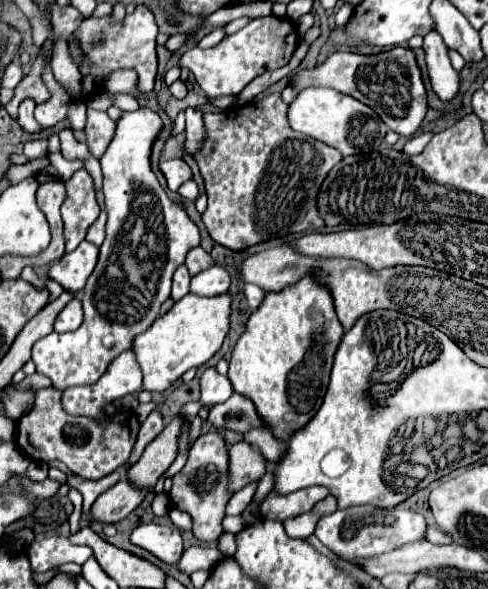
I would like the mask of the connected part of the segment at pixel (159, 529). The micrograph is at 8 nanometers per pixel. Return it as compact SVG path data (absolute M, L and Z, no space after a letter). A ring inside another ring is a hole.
M143 523L131 533L131 541L165 563L179 563L183 553L183 539L179 529L167 525Z

